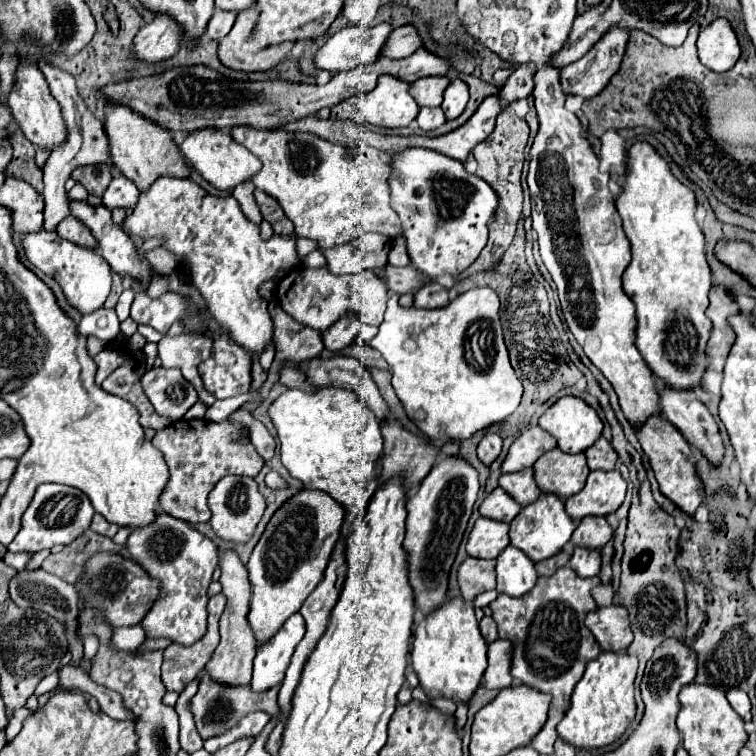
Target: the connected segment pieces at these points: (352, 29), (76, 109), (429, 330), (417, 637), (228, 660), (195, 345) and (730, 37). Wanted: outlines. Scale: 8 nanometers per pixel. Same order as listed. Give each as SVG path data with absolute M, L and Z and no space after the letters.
M387 23L375 27L349 25L325 39L323 47L315 53L315 67L339 73L361 63L375 63L389 33L391 25Z
M39 59L37 65L39 65L39 71L45 75L45 79L49 83L51 95L55 99L59 99L59 105L63 109L63 117L65 117L65 123L67 123L67 141L51 151L51 157L49 157L45 169L43 169L43 183L45 183L45 189L43 189L43 199L45 199L45 223L43 223L43 229L45 231L55 231L57 225L65 217L71 215L69 199L67 199L67 193L65 193L65 181L69 179L69 173L79 165L99 165L99 163L111 165L109 139L107 139L103 123L85 107L81 95L77 93L73 75L59 69L59 67L53 67L45 59Z
M487 287L461 293L447 307L433 311L415 307L405 309L397 303L397 295L393 295L387 303L385 321L381 323L379 333L367 341L367 345L385 357L391 367L393 389L403 403L407 417L433 441L471 439L477 431L505 421L519 407L523 385L509 363L509 353L503 341L499 297Z
M459 597L449 599L439 609L429 613L413 633L411 665L417 673L419 687L427 697L445 697L455 703L469 703L487 669L487 643L479 631L473 605Z
M225 551L219 555L221 561L221 585L223 593L227 597L227 607L221 617L221 643L213 651L211 659L205 665L205 673L215 683L221 685L249 685L251 683L251 669L253 669L253 659L255 659L255 635L251 633L249 621L247 621L247 611L249 611L249 601L251 601L251 583L249 583L249 573L247 567L241 563L235 551Z
M183 333L179 337L163 337L157 343L161 367L175 367L183 373L183 377L195 387L198 399L207 407L213 405L215 397L205 393L203 381L199 377L197 365L211 355L211 339L205 335L189 335Z
M715 19L707 27L703 27L697 39L697 49L699 61L711 71L719 73L729 71L741 55L737 35L727 19Z

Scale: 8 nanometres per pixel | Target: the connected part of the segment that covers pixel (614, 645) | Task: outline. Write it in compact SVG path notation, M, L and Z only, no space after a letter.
M619 605L599 607L587 615L585 623L587 623L587 629L595 635L603 651L625 653L633 639L631 623L625 607L619 607Z

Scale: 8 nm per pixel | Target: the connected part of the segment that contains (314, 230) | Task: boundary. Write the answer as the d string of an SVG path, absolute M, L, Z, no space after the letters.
M233 127L231 137L247 147L253 155L257 155L263 163L259 175L253 177L253 185L267 195L275 197L283 207L285 215L295 225L295 235L313 239L319 251L343 245L367 231L381 233L389 239L403 235L401 219L391 209L391 193L389 193L389 177L391 177L391 159L387 153L381 153L373 147L341 147L333 145L325 139L319 139L311 133L285 133L285 131L269 131L269 129L253 129L253 127Z

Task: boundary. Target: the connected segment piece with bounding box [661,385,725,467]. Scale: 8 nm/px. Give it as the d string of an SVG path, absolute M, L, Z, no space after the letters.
M661 385L661 409L663 409L663 417L679 429L679 433L685 437L685 441L691 447L695 447L711 465L715 465L715 467L721 465L725 447L723 447L721 435L719 435L717 423L715 423L713 415L709 413L709 409L691 391L675 391L671 387Z

